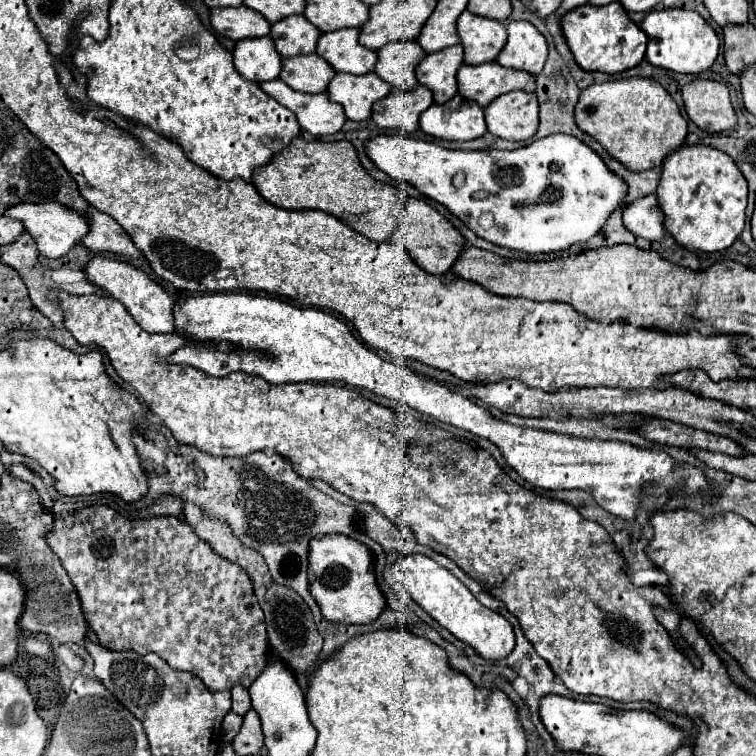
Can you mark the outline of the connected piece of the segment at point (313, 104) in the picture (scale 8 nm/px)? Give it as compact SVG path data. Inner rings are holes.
M268 81L260 85L264 93L276 99L280 105L290 109L296 115L300 127L316 137L334 135L346 123L346 115L340 105L328 99L328 93L300 93L288 87L284 81Z

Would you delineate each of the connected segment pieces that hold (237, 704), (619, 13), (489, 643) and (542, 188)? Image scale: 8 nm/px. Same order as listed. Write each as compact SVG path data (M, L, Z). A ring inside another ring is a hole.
M234 685L230 689L232 693L232 711L238 715L244 715L252 705L250 705L250 695L242 685Z
M610 3L606 7L576 7L564 17L562 29L576 63L584 71L602 71L608 75L622 73L636 67L646 53L646 33L628 17L626 9L620 3Z
M404 555L394 563L394 577L402 577L402 587L412 595L412 599L444 629L448 629L456 639L472 645L484 659L504 659L514 647L512 625L496 611L484 607L476 597L462 585L450 571L440 567L436 561L424 555Z
M562 133L544 137L514 151L450 151L410 135L378 135L366 143L366 153L386 175L414 185L422 195L444 205L478 237L498 247L528 255L548 255L566 251L572 245L588 243L594 235L598 235L602 223L606 223L606 219L610 219L610 215L624 205L628 193L626 181L612 173L596 151L592 151L578 137Z

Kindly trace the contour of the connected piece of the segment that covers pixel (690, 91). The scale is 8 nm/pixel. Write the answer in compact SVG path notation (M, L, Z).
M694 79L682 89L688 117L706 133L722 133L736 127L738 119L732 109L728 87L724 83Z

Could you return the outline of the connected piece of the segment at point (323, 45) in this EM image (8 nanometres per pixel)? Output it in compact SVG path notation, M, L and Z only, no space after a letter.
M340 29L332 33L322 33L318 39L316 53L326 59L338 73L372 73L378 57L374 51L362 47L358 37L360 29Z

